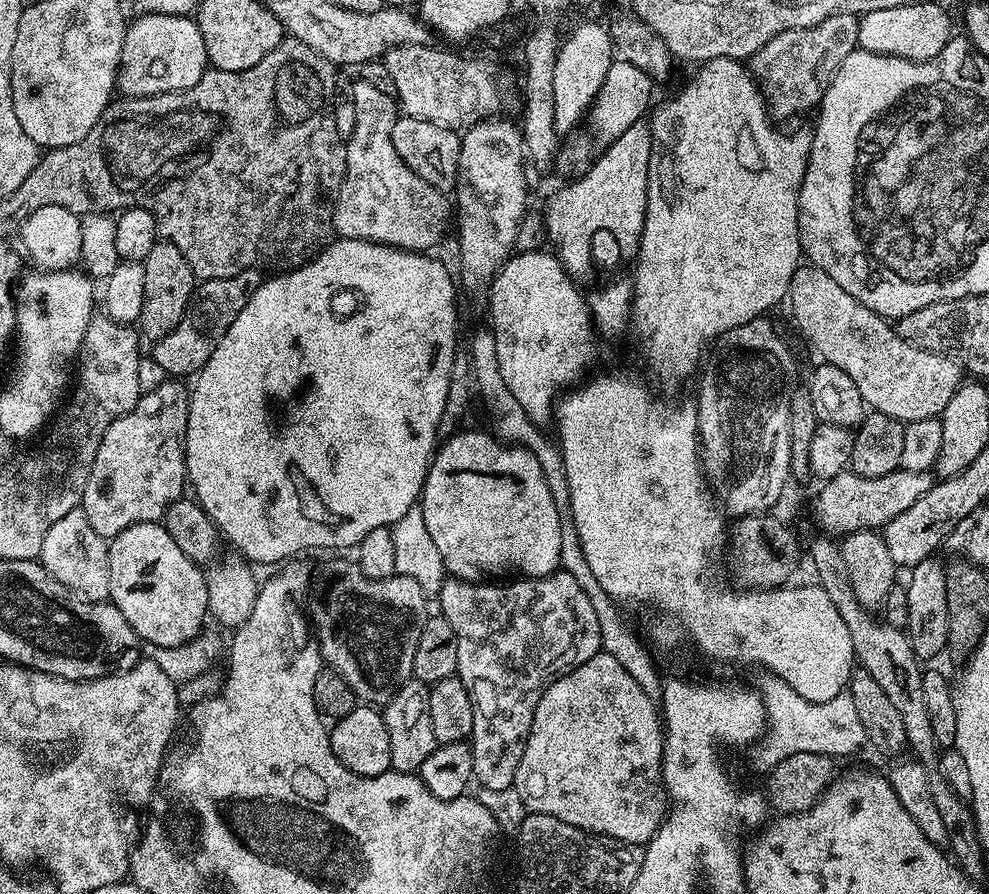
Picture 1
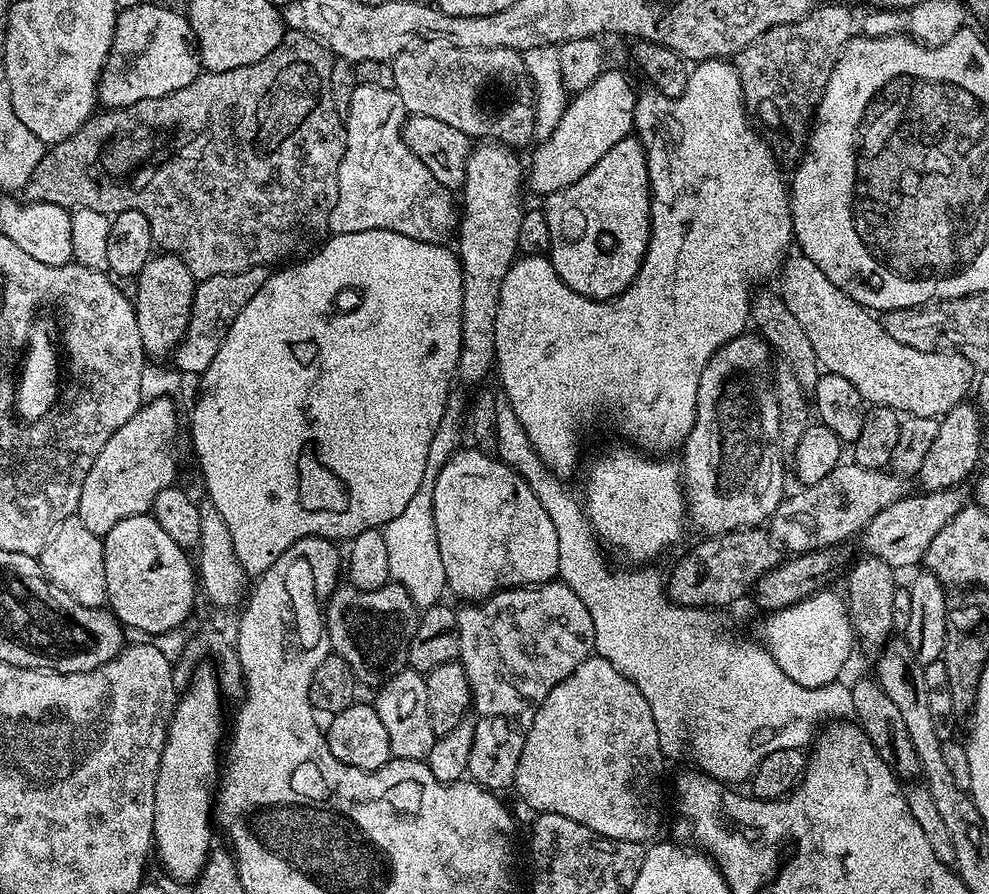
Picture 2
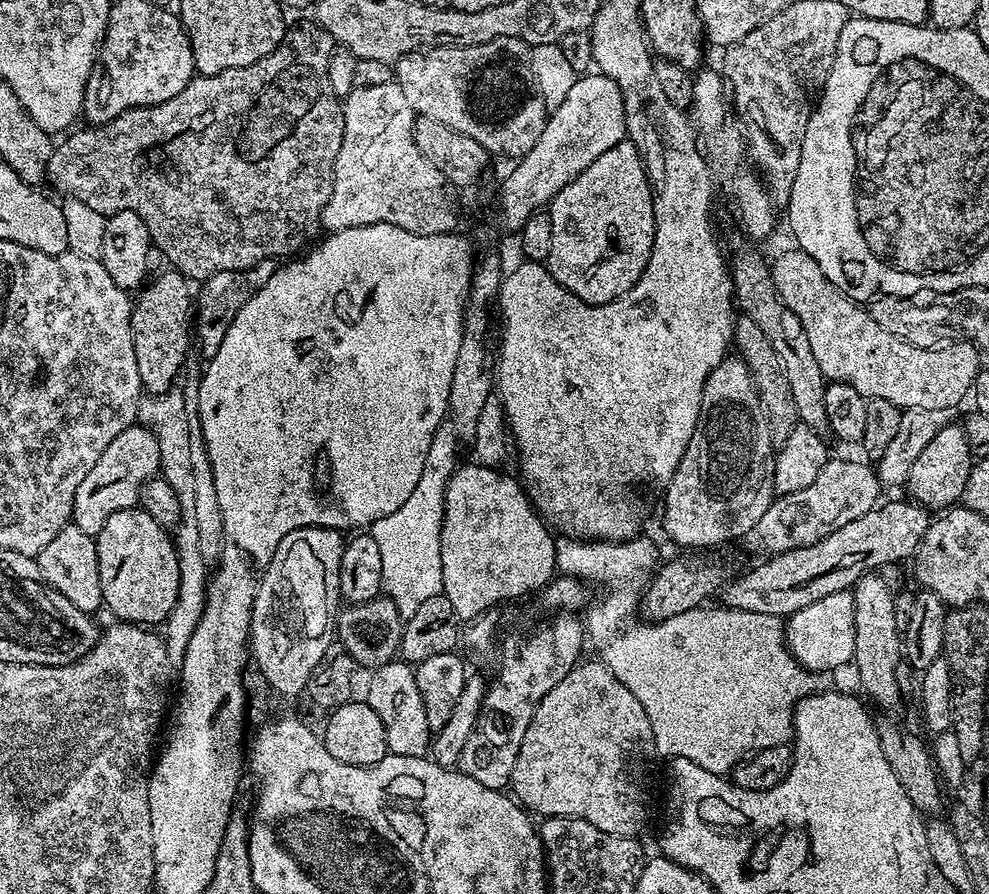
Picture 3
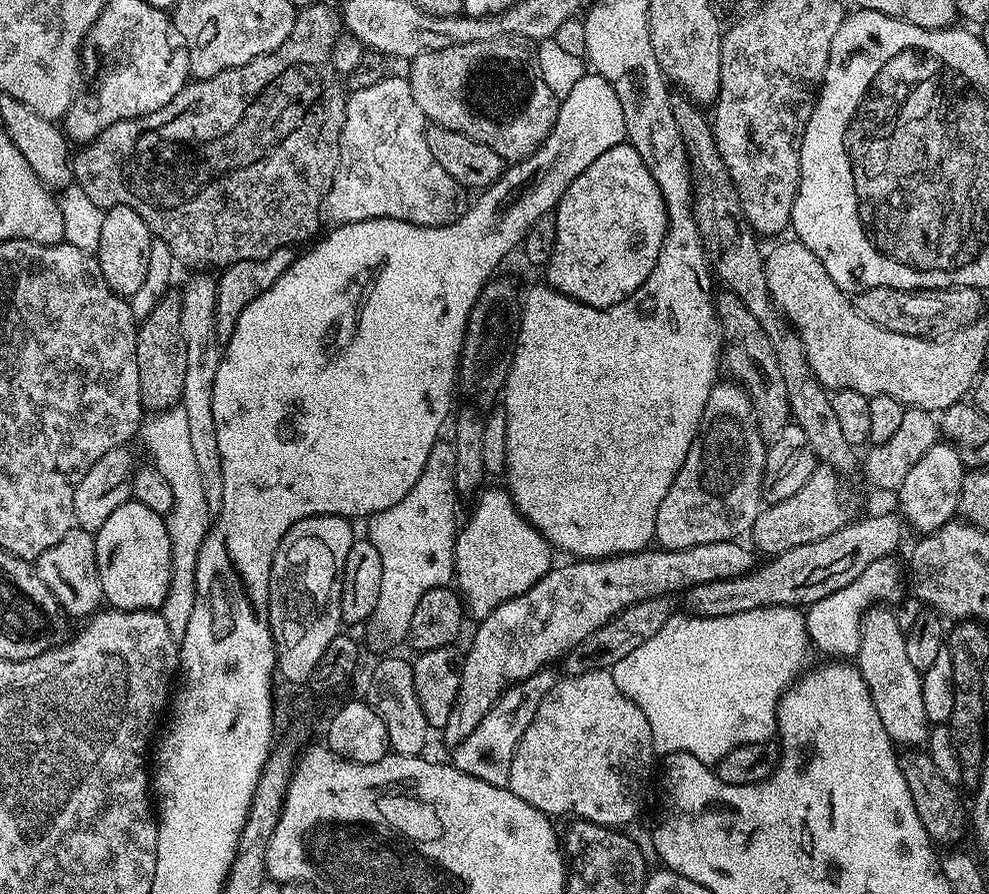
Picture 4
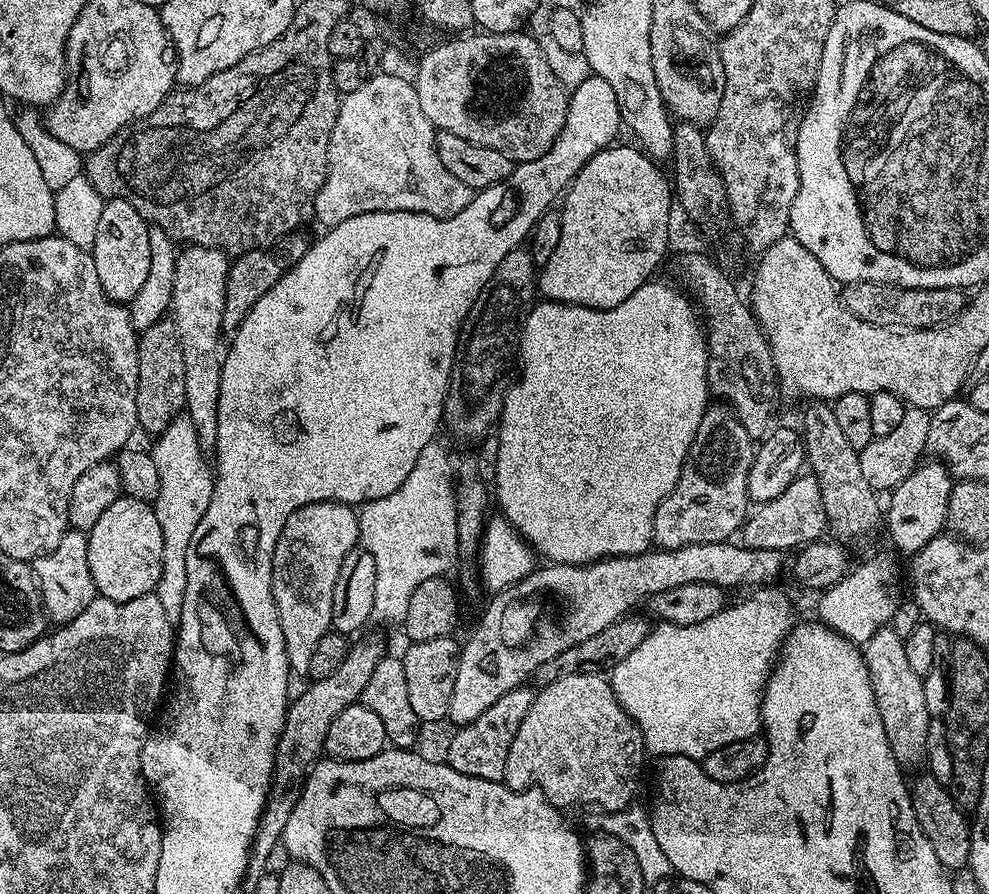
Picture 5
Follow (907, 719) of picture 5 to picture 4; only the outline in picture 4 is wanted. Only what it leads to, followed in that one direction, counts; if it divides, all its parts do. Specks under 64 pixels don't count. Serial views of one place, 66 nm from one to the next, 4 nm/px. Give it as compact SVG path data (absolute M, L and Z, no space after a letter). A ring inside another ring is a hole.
M888 606L869 608L860 622L860 629L862 636L854 664L870 690L874 710L878 710L878 718L882 718L886 734L896 746L923 745L930 725L926 718L926 706L922 706L922 674L910 663L906 654L905 633L898 626L895 611Z

